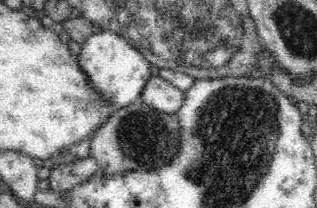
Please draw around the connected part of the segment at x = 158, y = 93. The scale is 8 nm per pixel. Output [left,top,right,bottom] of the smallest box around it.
[141,76,185,115]

